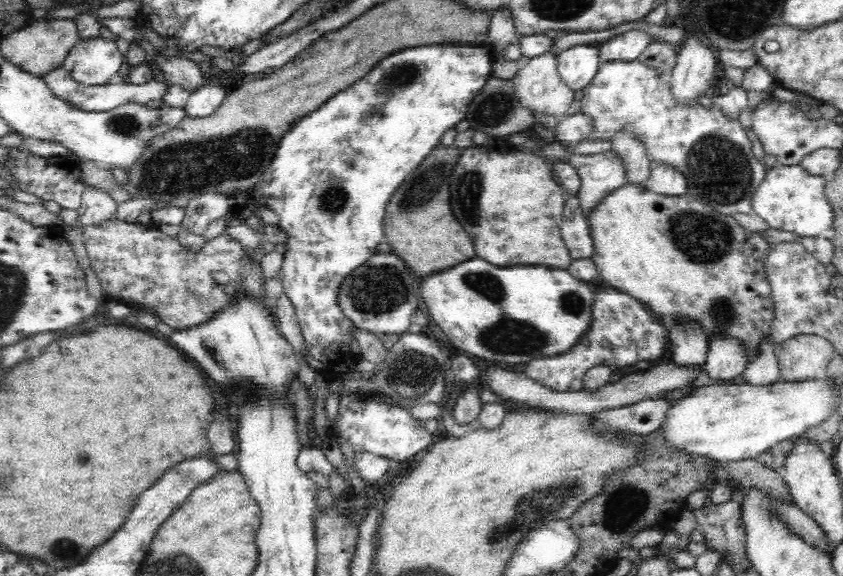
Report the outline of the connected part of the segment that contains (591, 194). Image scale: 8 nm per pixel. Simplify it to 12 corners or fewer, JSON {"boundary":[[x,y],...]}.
{"boundary":[[560,143],[543,146],[547,158],[576,169],[576,195],[585,217],[610,192],[628,183],[625,164],[612,148],[570,155]]}

